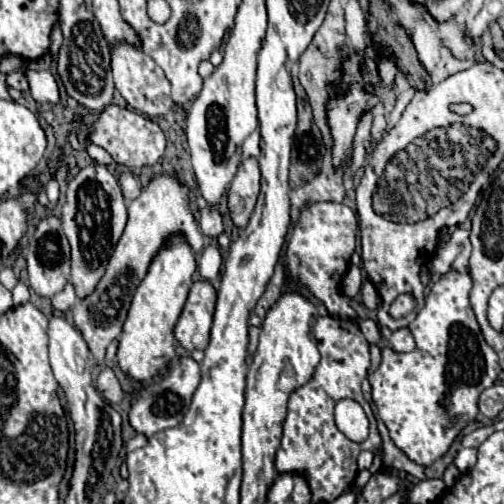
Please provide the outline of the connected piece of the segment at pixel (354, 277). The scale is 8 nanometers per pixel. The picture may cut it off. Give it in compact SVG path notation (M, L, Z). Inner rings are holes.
M354 265L348 269L344 277L344 293L348 297L356 297L360 293L360 269Z

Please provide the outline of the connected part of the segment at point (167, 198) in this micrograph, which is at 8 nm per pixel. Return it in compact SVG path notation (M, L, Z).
M158 175L142 191L142 195L128 205L128 223L110 257L104 277L88 297L80 299L80 303L72 307L74 325L84 335L84 341L88 343L94 365L106 363L106 347L110 341L114 341L114 337L122 333L122 325L126 321L132 293L136 291L138 283L144 279L146 269L152 261L152 255L156 255L156 251L164 245L166 237L172 233L182 233L188 239L194 253L202 251L204 235L198 229L188 209L188 189L182 187L170 175Z

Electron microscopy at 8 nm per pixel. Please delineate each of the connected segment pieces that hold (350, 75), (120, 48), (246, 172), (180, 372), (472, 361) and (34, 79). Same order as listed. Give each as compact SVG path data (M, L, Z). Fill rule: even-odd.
M350 55L350 59L344 63L344 71L346 71L344 81L348 83L350 91L344 99L332 99L328 103L328 125L334 137L334 165L344 165L344 161L348 159L358 117L378 103L376 95L370 95L362 89L362 81L360 81L362 61L364 57Z
M126 43L114 45L112 47L112 73L114 73L116 89L134 111L148 117L158 117L158 115L166 115L174 107L174 101L170 97L170 81L166 79L164 71L140 49L134 49Z
M248 157L240 163L238 173L228 189L228 207L230 207L230 215L232 221L238 227L246 227L256 199L260 193L260 167L258 167L258 159L256 157Z
M186 357L180 361L180 365L172 367L166 377L160 377L160 381L140 387L138 397L128 413L128 421L130 421L132 429L144 437L152 437L154 433L158 433L162 429L176 427L182 421L182 417L186 415L186 409L192 401L192 395L194 395L198 383L200 383L200 365L194 359Z
M448 271L446 275L442 275L430 289L430 295L426 297L426 303L424 303L424 309L416 315L416 319L408 325L408 329L412 331L414 339L416 339L416 351L412 353L394 353L392 349L382 349L382 365L372 373L368 375L368 381L372 385L372 399L378 407L378 415L382 417L382 421L386 423L388 431L390 431L390 437L394 441L394 445L398 449L402 449L414 463L420 463L420 465L432 465L438 457L442 457L448 447L452 445L452 441L456 439L456 435L466 427L468 421L474 421L476 415L478 415L478 395L486 389L486 387L492 387L498 379L498 373L500 373L500 365L498 365L498 355L486 345L482 333L480 333L480 327L478 327L478 321L474 317L474 311L470 307L470 301L468 301L468 293L472 289L472 279L468 273L458 273L458 271Z
M22 67L28 85L30 85L30 95L38 103L58 103L60 93L58 93L58 83L50 71L34 71Z

